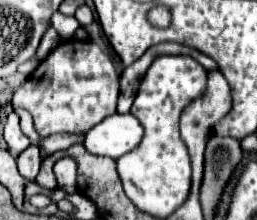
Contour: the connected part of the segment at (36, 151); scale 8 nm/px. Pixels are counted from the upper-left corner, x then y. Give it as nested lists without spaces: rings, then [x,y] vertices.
[[[28,146],[24,152],[18,154],[18,170],[26,180],[34,180],[38,170],[40,170],[40,148],[38,146]]]

